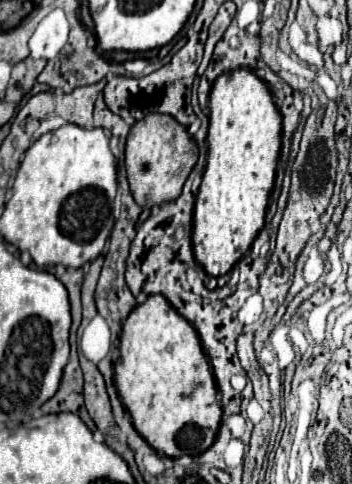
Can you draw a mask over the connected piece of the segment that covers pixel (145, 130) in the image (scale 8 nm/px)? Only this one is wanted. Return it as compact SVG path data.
M158 112L146 114L130 128L124 164L130 190L138 206L152 208L162 202L176 200L196 162L198 162L198 144L174 116Z

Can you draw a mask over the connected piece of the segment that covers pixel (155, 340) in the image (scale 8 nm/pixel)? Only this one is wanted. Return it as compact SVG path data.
M154 294L124 320L118 350L120 358L114 364L116 388L140 436L156 452L164 452L170 458L206 452L216 440L222 406L218 404L216 380L194 326L162 294Z

